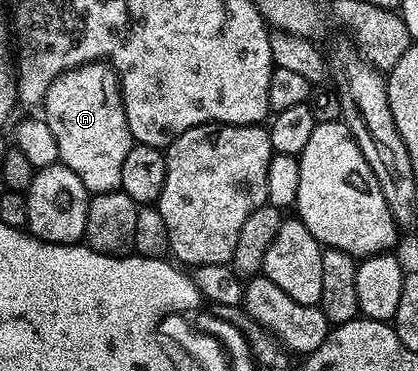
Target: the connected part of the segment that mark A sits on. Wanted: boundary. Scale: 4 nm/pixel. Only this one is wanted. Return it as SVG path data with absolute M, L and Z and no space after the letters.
M100 60L58 74L51 81L41 110L57 139L59 162L70 168L88 192L96 195L120 189L121 164L129 156L133 139L125 120L119 76L114 69Z

